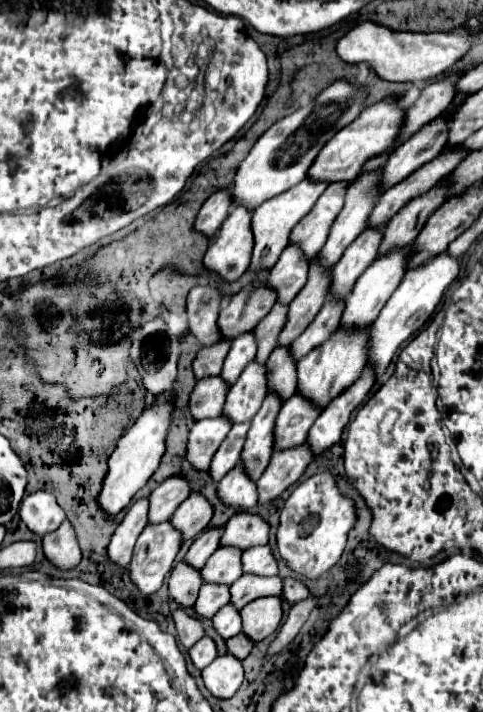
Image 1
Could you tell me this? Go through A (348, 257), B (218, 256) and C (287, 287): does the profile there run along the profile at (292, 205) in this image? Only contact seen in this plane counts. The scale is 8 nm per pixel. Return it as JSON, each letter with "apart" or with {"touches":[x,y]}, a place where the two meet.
{"A":"apart","B":{"touches":[253,239]},"C":{"touches":[278,257]}}

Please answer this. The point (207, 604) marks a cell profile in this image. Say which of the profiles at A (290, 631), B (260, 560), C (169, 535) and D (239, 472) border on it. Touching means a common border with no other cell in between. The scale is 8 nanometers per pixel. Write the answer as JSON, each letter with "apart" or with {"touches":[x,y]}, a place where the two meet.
{"A":"apart","B":"apart","C":"apart","D":"apart"}

